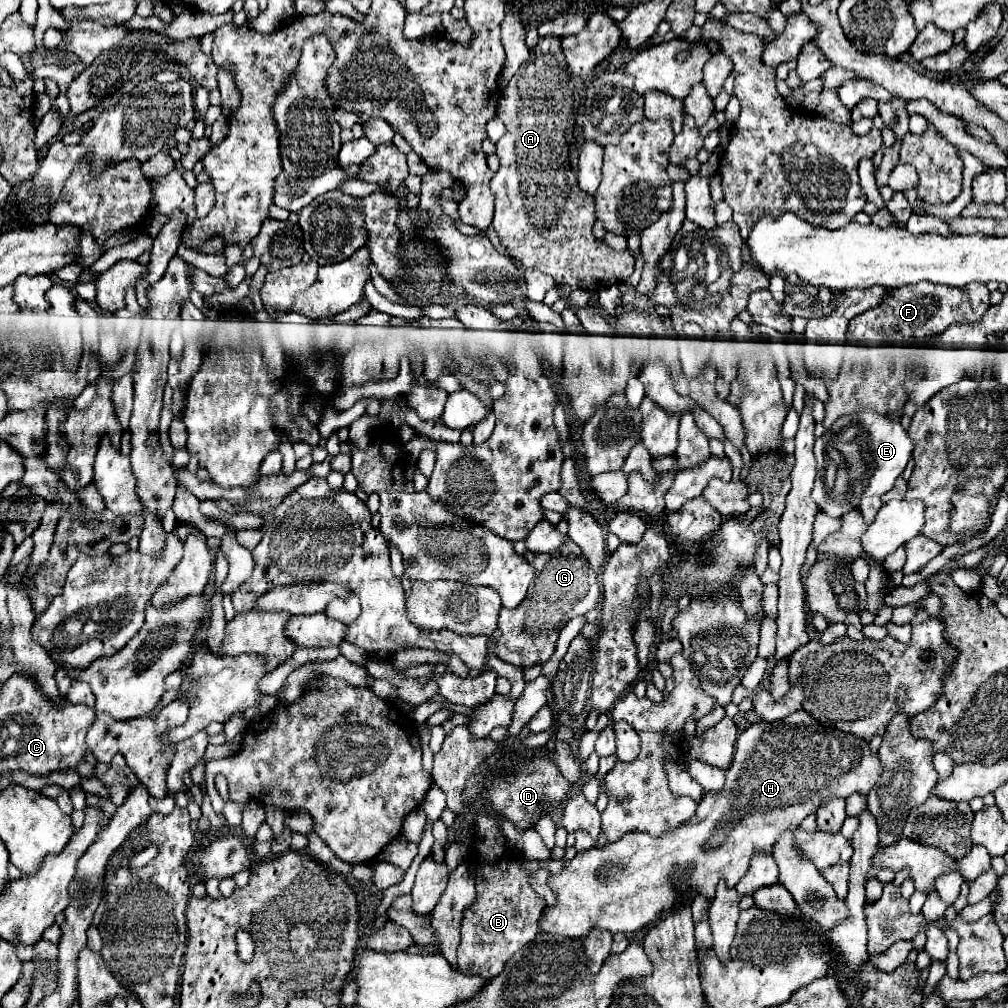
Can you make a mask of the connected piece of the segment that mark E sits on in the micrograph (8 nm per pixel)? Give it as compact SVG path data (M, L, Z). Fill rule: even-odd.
M857 411L847 419L839 419L815 441L815 459L817 459L817 477L813 487L815 503L827 513L829 517L843 517L851 509L857 509L863 497L883 495L887 493L895 479L907 467L914 445L907 431L897 421L889 421L885 415L875 415L873 411Z

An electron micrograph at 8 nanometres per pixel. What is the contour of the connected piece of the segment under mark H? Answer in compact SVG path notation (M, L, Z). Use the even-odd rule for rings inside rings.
M803 709L781 721L759 721L747 727L735 745L735 755L731 767L725 771L725 785L721 791L709 791L699 801L697 815L683 827L661 835L659 839L647 833L629 833L615 843L607 843L605 847L591 847L585 853L577 853L571 863L567 863L561 873L551 875L547 885L555 893L555 903L545 909L545 919L541 921L541 931L549 935L583 939L591 929L611 931L611 933L627 933L639 931L647 923L661 917L661 913L671 911L681 903L679 893L673 889L671 869L673 865L685 867L693 865L693 873L689 877L689 897L691 887L713 899L715 885L719 879L725 879L729 887L735 887L739 879L747 873L751 865L753 853L773 853L773 845L777 839L791 829L797 829L807 815L817 813L819 805L827 799L841 797L847 799L851 793L867 795L871 787L879 779L879 757L871 755L865 741L859 743L859 761L857 761L857 737L851 733L843 733L833 727L823 727L813 721L811 715Z

